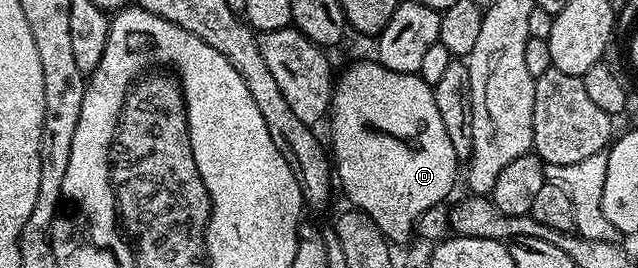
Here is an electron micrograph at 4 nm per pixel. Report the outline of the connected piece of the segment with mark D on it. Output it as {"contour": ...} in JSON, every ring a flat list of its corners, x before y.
{"contour":[[377,60,355,62,343,75,338,75,333,86,329,123,331,138,329,150,333,155,333,174,343,185,343,194,356,210,365,212,387,241,392,244,407,242,411,229,429,208,446,203,455,177,460,177,461,160,453,150,453,143,445,132,444,121,437,112,433,88,418,74,402,74,385,68]]}

